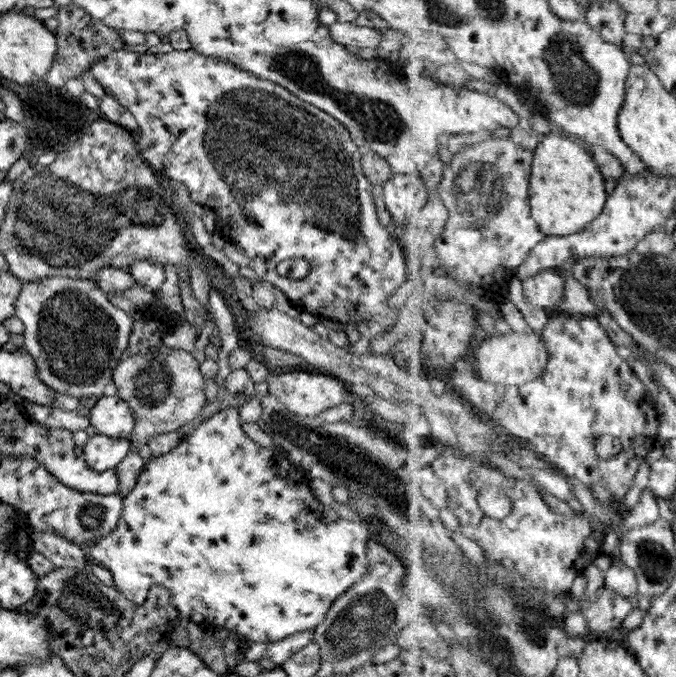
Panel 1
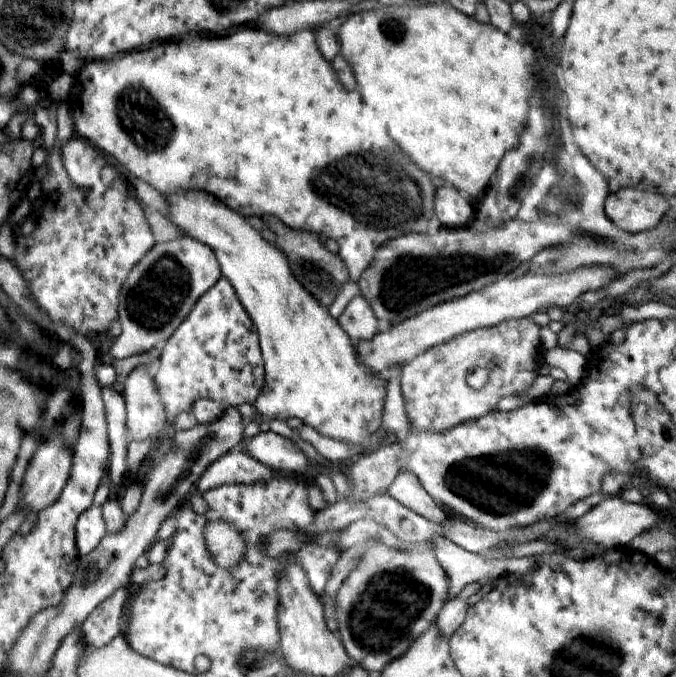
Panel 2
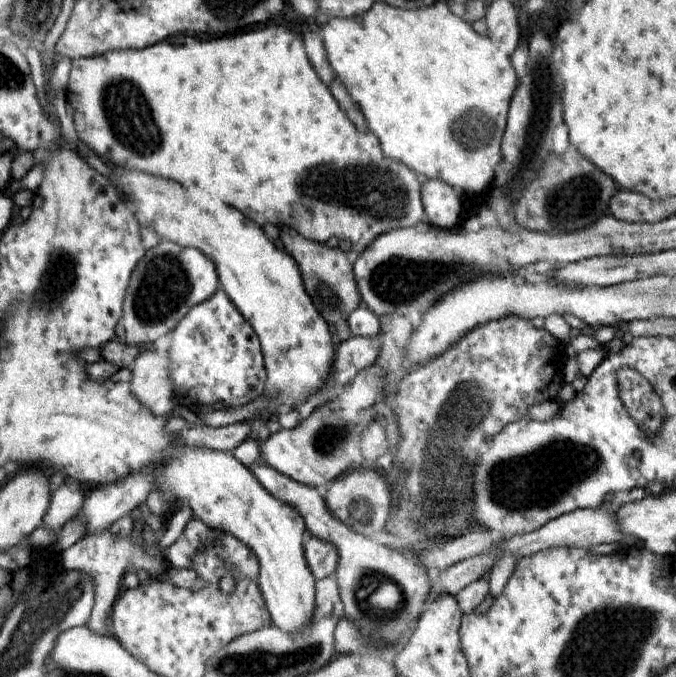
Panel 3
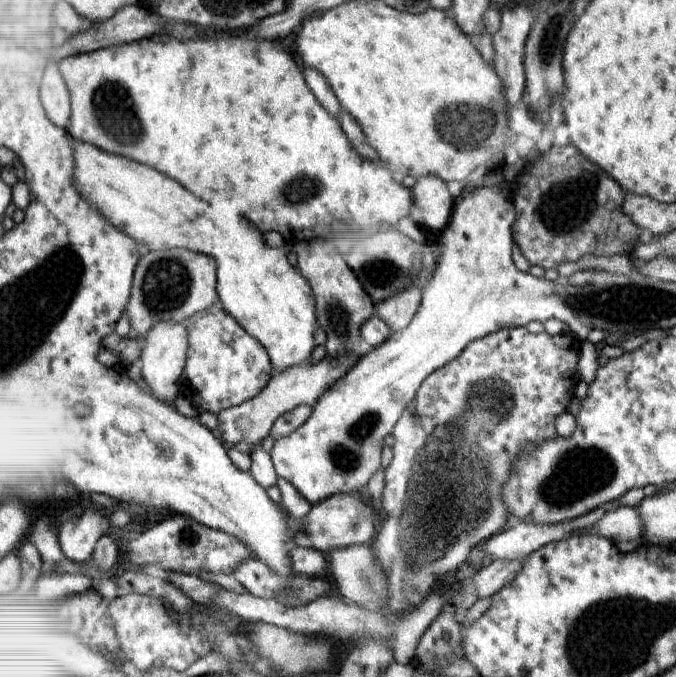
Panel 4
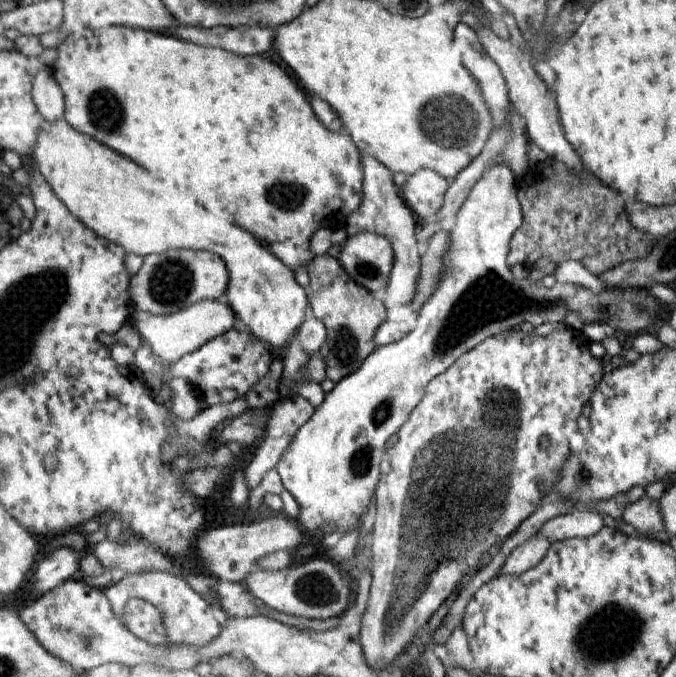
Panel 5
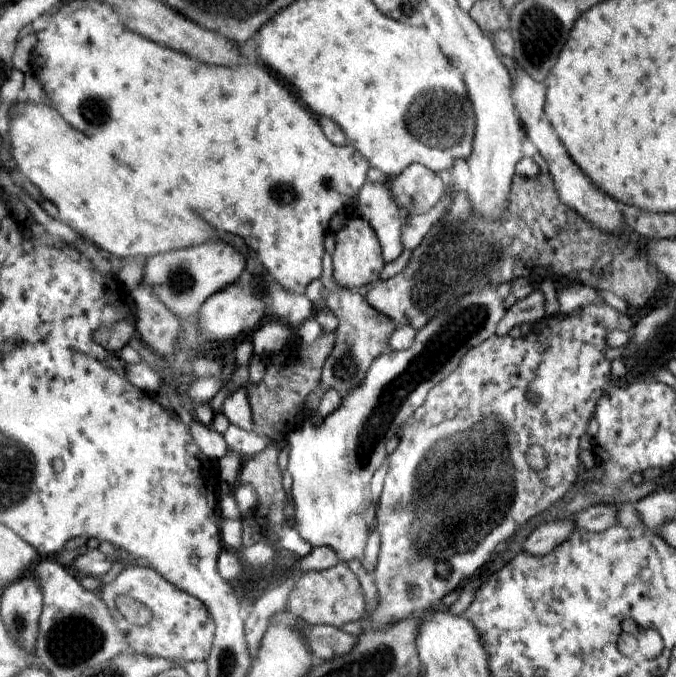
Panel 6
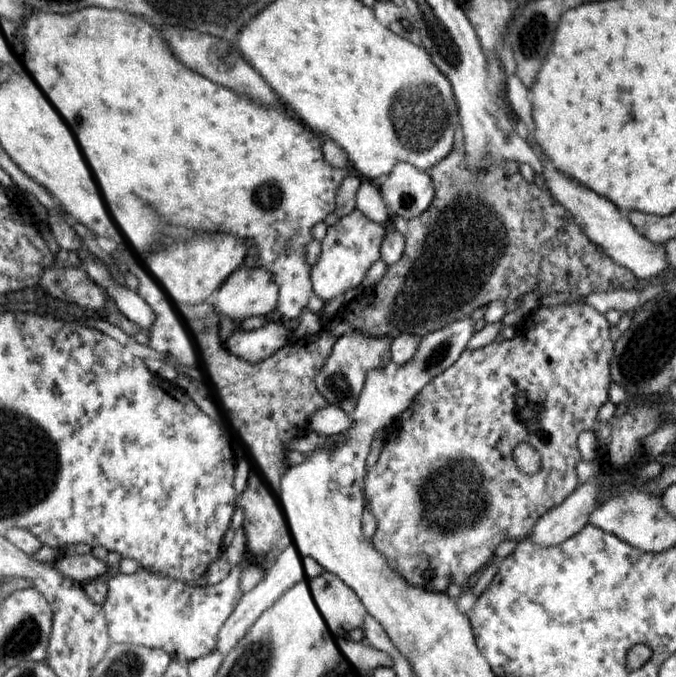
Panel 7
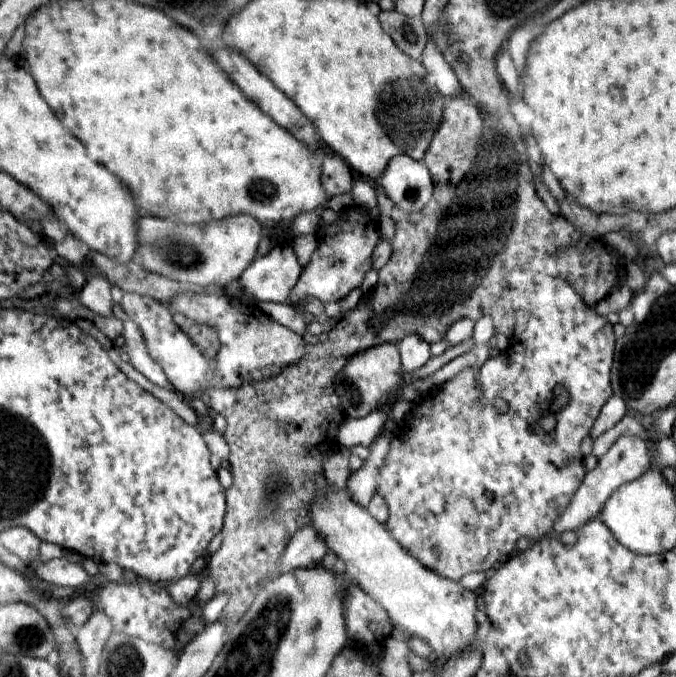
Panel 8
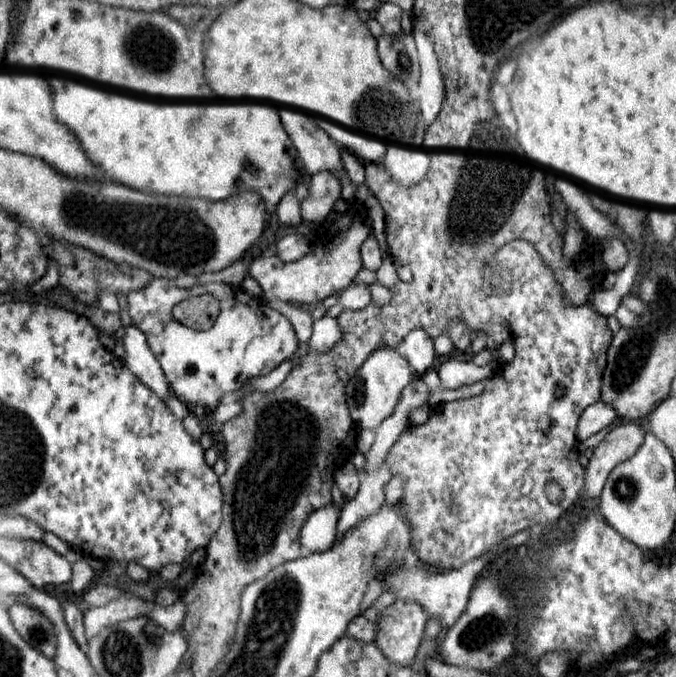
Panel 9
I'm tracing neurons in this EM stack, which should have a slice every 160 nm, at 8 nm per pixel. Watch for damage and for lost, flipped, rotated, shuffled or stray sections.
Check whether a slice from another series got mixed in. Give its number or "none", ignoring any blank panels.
1

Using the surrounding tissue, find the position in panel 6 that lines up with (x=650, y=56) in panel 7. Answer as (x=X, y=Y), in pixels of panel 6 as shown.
(x=653, y=54)

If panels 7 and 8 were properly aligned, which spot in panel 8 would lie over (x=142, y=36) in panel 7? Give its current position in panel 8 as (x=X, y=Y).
(x=150, y=32)

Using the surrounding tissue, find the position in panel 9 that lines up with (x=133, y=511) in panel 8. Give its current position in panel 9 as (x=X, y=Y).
(x=134, y=507)

